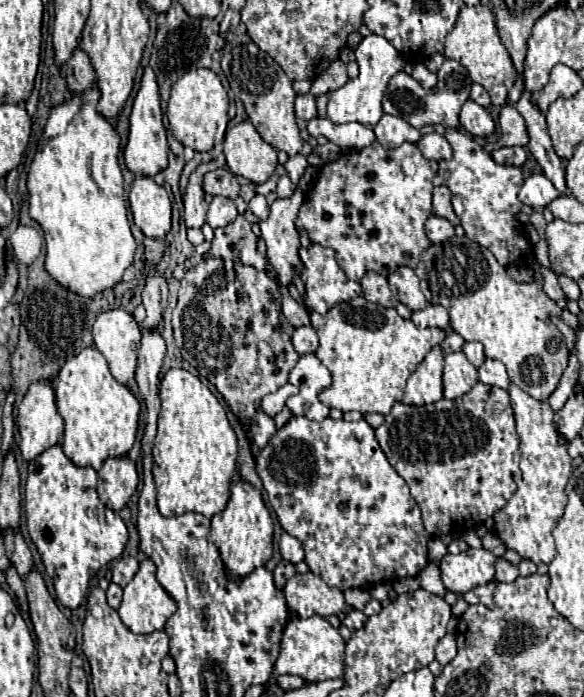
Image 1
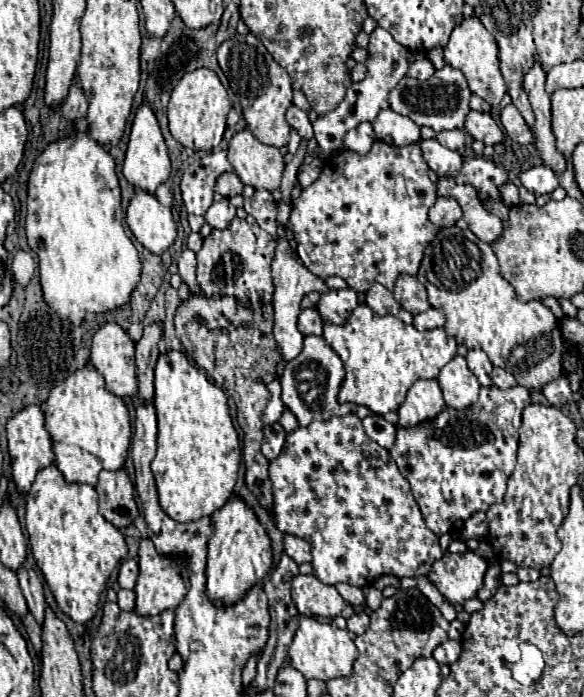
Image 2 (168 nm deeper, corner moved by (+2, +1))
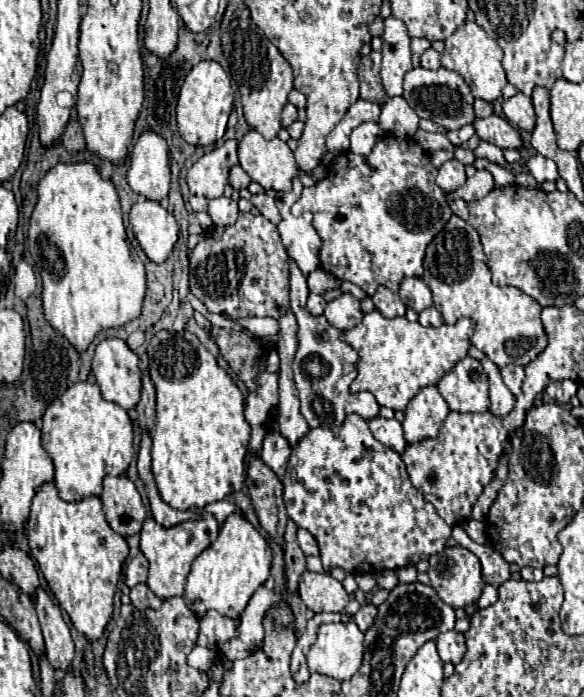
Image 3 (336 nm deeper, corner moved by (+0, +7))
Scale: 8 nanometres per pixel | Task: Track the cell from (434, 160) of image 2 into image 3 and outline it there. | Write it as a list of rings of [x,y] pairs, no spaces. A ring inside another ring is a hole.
[[[450,159],[446,161],[440,169],[438,169],[438,177],[436,177],[438,187],[444,193],[452,193],[454,189],[462,187],[466,183],[466,173],[464,173],[464,165],[458,159]]]

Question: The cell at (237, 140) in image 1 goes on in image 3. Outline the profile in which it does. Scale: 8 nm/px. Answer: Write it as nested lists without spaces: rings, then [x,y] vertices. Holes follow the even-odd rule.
[[[248,131],[238,145],[238,159],[250,179],[260,183],[266,191],[292,189],[298,167],[292,149],[278,137],[264,139],[258,131]]]

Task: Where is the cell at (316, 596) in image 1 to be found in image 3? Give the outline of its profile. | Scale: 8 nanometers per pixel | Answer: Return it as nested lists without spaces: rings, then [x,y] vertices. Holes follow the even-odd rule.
[[[304,571],[302,581],[298,583],[298,595],[314,613],[342,613],[350,601],[350,595],[340,581],[336,581],[328,573],[312,571]]]

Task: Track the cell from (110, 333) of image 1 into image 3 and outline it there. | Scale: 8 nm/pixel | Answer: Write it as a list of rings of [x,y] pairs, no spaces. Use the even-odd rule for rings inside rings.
[[[104,339],[96,347],[94,361],[92,361],[92,373],[96,377],[96,383],[98,383],[100,391],[102,391],[102,397],[106,401],[114,401],[126,411],[130,411],[132,407],[138,405],[140,391],[142,391],[140,359],[136,357],[134,351],[130,351],[130,347],[122,339]]]

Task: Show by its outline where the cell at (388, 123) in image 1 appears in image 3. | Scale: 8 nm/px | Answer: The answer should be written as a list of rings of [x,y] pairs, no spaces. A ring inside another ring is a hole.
[[[392,97],[384,107],[382,107],[382,115],[378,125],[382,127],[382,131],[392,133],[396,137],[414,137],[414,133],[418,131],[418,115],[414,113],[414,109],[406,103],[404,97]]]

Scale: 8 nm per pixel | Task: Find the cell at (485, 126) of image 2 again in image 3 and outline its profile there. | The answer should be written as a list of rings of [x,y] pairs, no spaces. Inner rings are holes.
[[[490,115],[486,119],[476,119],[474,129],[482,141],[494,143],[500,149],[522,149],[520,133],[506,119],[498,117],[498,115]]]

